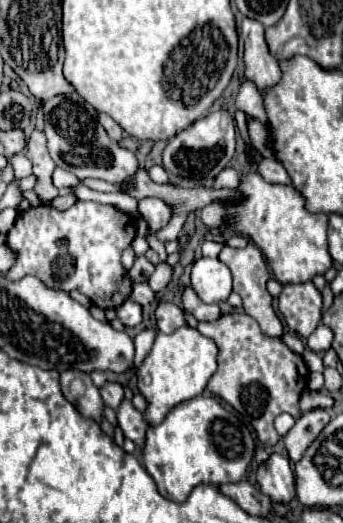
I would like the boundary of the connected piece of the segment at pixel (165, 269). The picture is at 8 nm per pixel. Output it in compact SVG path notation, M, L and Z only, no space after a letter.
M160 262L160 264L156 266L156 270L154 270L154 274L152 274L146 282L148 282L148 286L150 286L154 292L160 292L162 288L166 288L166 284L170 282L170 278L172 278L172 268L170 268L166 262Z

